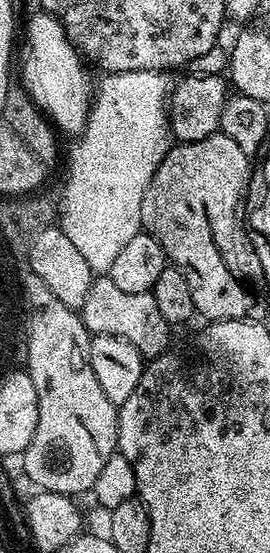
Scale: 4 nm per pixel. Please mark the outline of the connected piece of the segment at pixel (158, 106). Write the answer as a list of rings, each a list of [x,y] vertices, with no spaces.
[[[149,70],[117,72],[104,75],[102,77],[103,81],[100,84],[98,81],[97,87],[94,89],[91,113],[87,115],[87,125],[83,127],[82,132],[78,133],[76,140],[79,141],[76,142],[75,149],[71,152],[71,165],[67,168],[67,181],[62,181],[61,195],[58,198],[57,205],[57,215],[59,214],[58,227],[62,228],[63,233],[69,238],[69,242],[73,242],[73,246],[77,246],[77,251],[81,253],[81,258],[85,258],[85,262],[89,262],[92,273],[110,273],[113,261],[117,258],[117,253],[129,243],[129,238],[136,236],[142,229],[141,202],[145,198],[145,190],[149,186],[157,166],[161,166],[169,147],[169,83],[167,84],[167,78],[164,73],[150,72]]]

